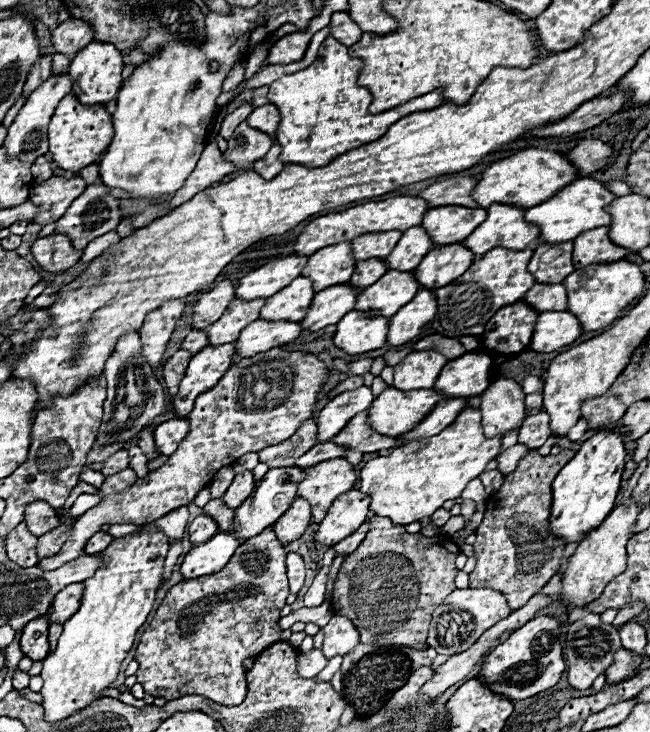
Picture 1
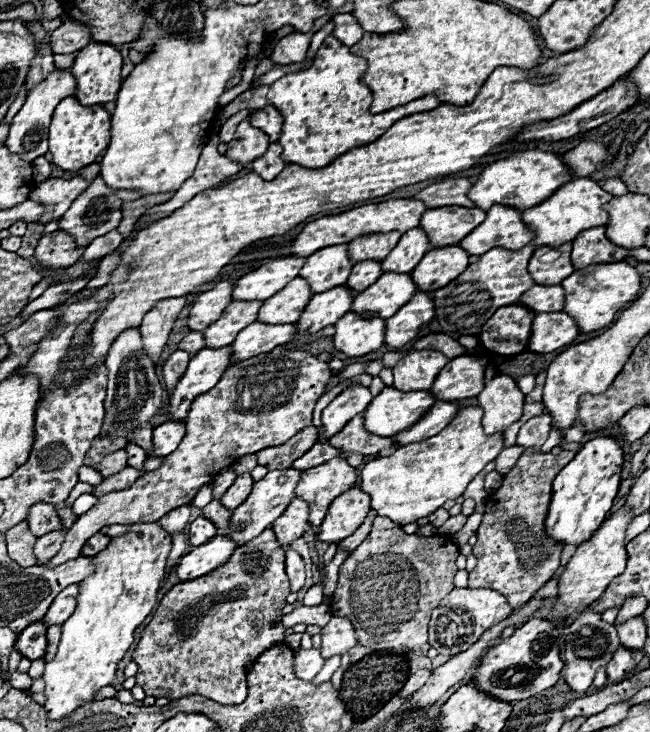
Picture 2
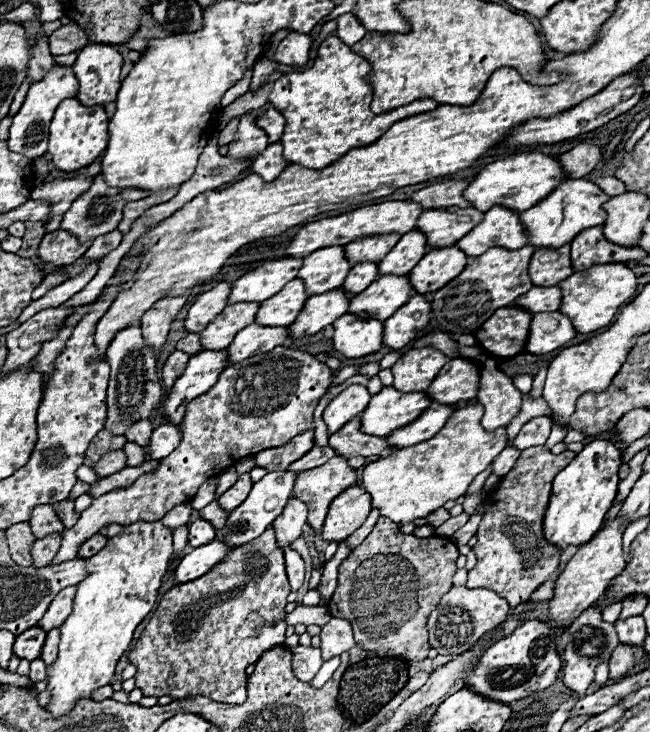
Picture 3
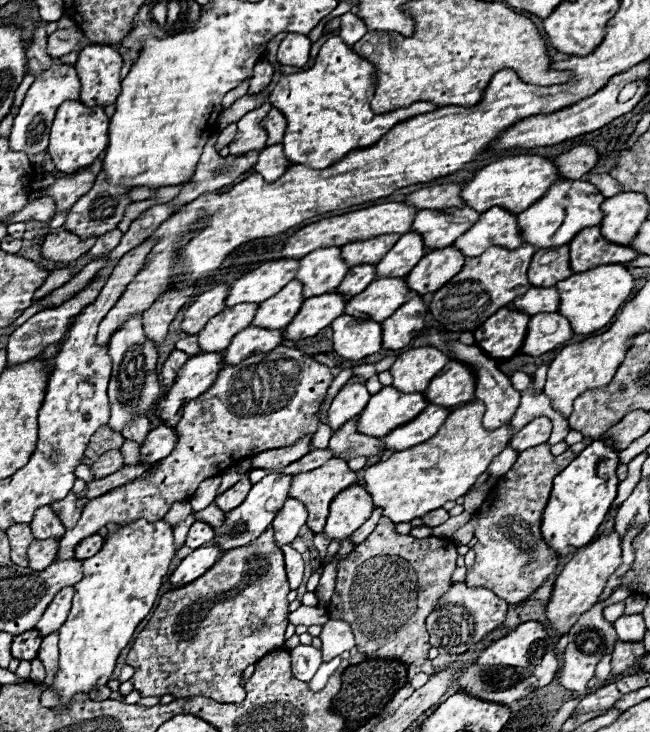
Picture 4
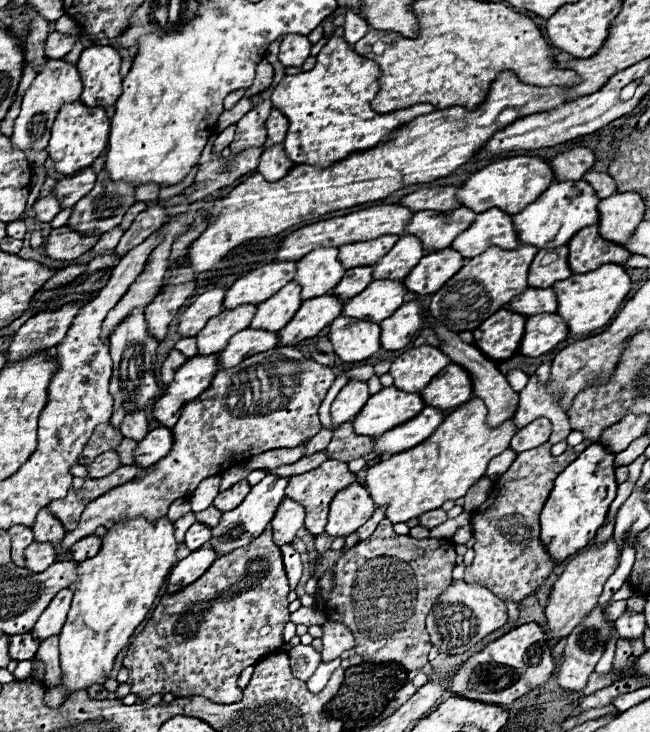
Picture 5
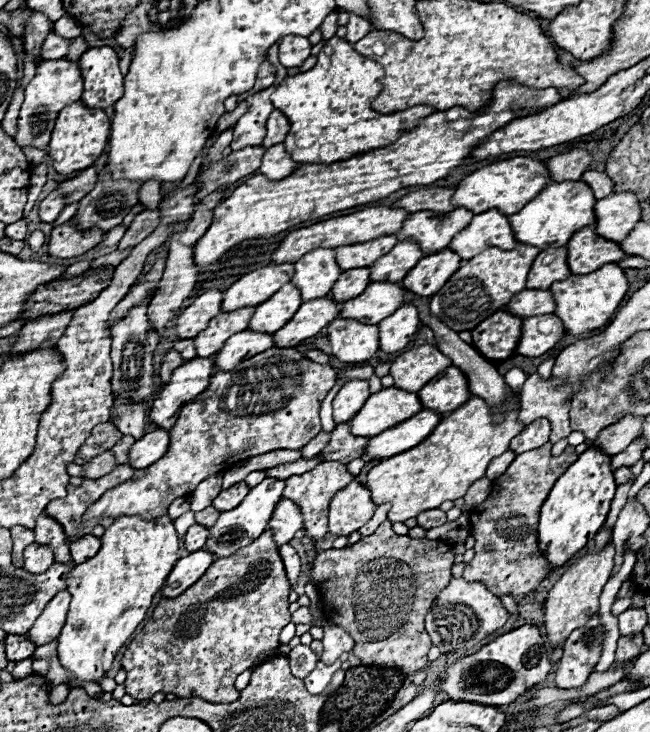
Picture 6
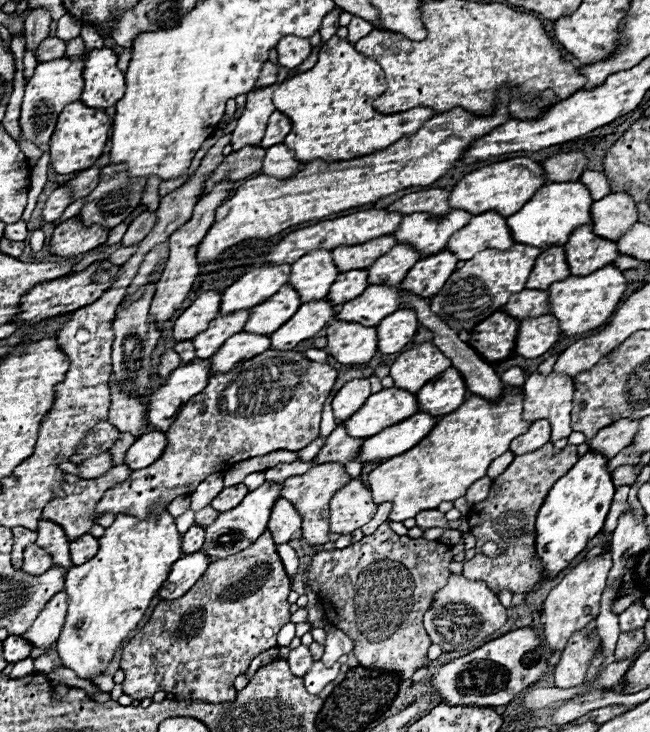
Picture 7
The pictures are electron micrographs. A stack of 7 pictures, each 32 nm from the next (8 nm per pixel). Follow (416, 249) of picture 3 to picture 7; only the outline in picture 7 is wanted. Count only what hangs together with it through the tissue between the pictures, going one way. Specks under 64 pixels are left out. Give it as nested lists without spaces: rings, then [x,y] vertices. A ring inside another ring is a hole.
[[[396,244],[384,258],[378,258],[368,268],[368,282],[396,286],[420,258],[420,252],[412,244]]]

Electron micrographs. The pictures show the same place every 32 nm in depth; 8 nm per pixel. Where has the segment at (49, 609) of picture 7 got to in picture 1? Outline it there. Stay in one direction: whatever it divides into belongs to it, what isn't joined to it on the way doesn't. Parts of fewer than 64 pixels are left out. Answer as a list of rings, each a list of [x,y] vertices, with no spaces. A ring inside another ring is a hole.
[[[76,582],[72,586],[66,586],[60,590],[52,602],[50,622],[66,622],[72,614],[76,614],[76,608],[80,606],[80,598],[84,592],[84,584]]]

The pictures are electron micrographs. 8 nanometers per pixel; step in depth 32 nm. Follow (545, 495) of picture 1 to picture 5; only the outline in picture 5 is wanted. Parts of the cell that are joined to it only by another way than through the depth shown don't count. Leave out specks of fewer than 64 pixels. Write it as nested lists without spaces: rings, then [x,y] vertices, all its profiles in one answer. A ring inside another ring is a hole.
[[[546,442],[534,450],[526,450],[522,454],[518,454],[518,458],[514,460],[514,464],[510,466],[510,470],[506,474],[502,474],[494,486],[492,492],[488,496],[488,502],[484,502],[480,508],[476,508],[472,512],[472,522],[474,522],[474,552],[476,558],[474,562],[466,568],[466,576],[464,580],[468,584],[480,584],[486,586],[488,590],[492,590],[496,596],[504,598],[504,600],[512,600],[512,602],[520,602],[526,596],[530,596],[534,590],[538,590],[542,586],[542,582],[552,574],[556,562],[550,558],[550,552],[544,548],[544,544],[540,542],[540,512],[550,496],[550,490],[554,486],[556,476],[578,458],[578,454],[568,448],[564,454],[560,456],[552,456],[550,454],[552,444]]]

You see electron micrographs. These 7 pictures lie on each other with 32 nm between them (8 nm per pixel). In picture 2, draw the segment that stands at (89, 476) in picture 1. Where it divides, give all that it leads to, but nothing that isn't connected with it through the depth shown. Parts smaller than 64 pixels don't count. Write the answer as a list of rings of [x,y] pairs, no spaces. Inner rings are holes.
[[[82,466],[80,468],[80,482],[88,482],[92,486],[98,486],[102,482],[102,476],[98,474],[98,470],[94,470],[90,466]]]

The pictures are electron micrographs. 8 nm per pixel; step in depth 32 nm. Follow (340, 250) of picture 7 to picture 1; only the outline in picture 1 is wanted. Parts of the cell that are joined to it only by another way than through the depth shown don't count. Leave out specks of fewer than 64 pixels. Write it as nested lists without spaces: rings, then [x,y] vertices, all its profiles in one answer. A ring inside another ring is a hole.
[[[388,230],[388,234],[364,234],[364,238],[352,240],[354,258],[356,260],[386,258],[398,244],[400,236],[402,236],[400,230]]]

